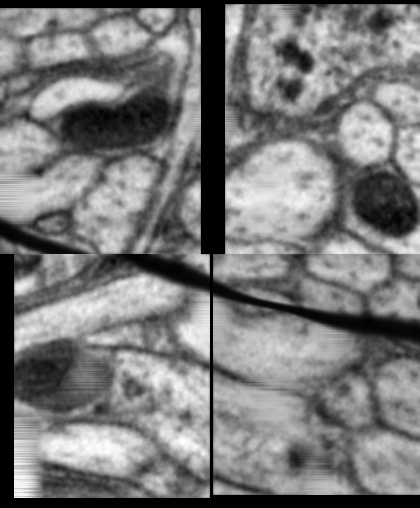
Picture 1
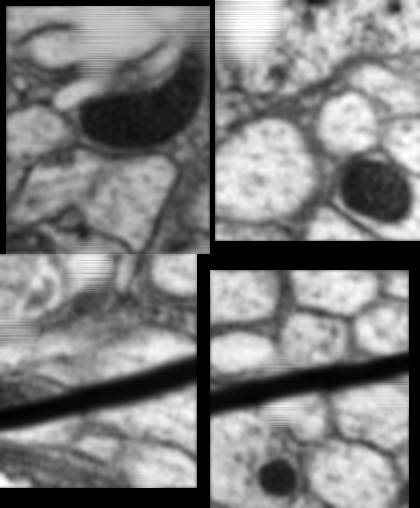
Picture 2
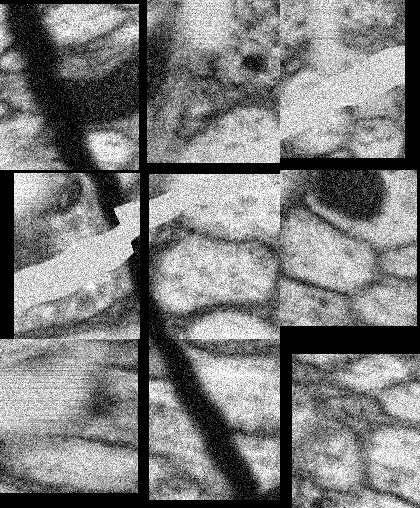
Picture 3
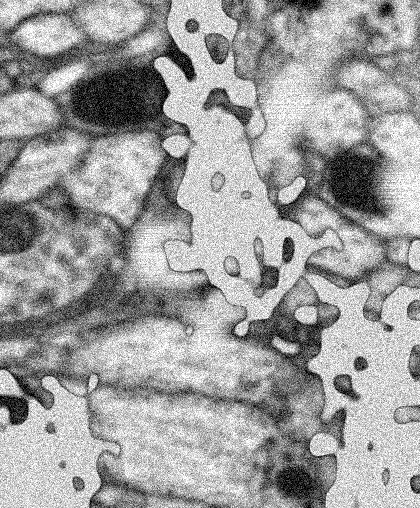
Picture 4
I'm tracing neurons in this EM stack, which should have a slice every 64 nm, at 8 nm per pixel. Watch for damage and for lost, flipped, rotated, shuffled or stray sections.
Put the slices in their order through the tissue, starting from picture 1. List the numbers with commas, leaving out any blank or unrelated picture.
1, 3, 2, 4

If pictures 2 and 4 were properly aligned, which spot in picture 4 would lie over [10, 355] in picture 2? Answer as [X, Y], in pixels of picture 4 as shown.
[17, 349]

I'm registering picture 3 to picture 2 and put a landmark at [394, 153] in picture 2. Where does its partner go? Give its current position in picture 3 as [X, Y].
[353, 151]

